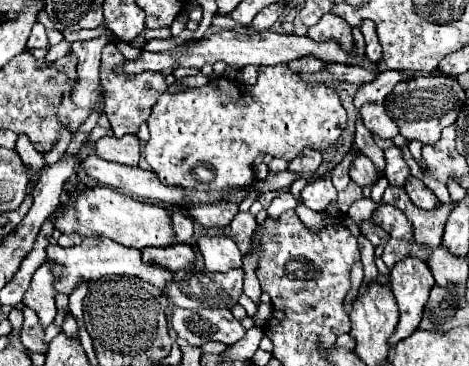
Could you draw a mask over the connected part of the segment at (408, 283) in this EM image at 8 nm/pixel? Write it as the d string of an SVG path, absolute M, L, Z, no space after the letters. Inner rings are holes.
M405 258L391 272L391 292L399 304L399 324L395 328L395 336L391 336L391 346L411 336L423 318L423 308L429 298L429 290L435 284L427 264L421 258Z

